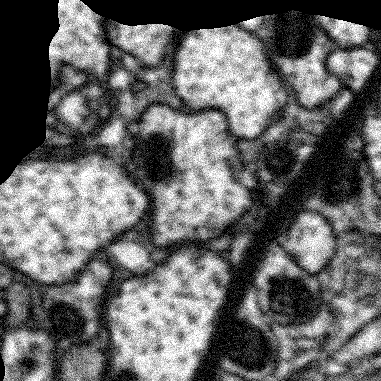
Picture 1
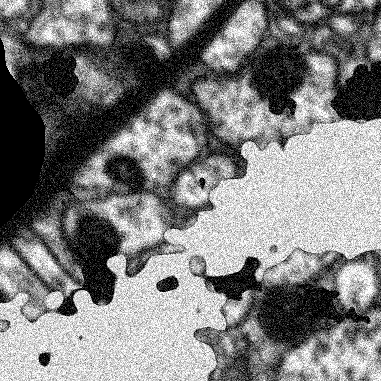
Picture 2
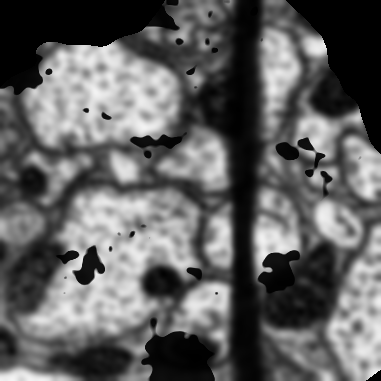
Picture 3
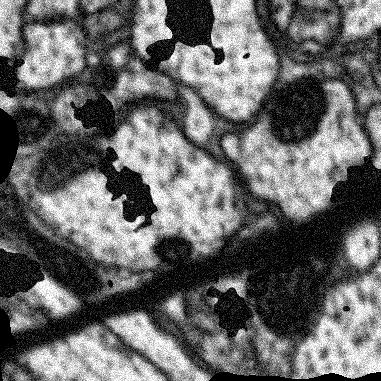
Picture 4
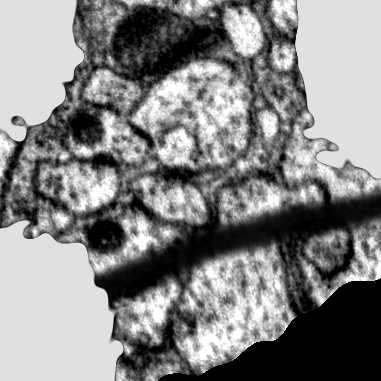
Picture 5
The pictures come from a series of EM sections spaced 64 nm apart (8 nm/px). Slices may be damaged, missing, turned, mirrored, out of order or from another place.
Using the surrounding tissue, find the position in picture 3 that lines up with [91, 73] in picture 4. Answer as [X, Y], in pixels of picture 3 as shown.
[16, 186]

